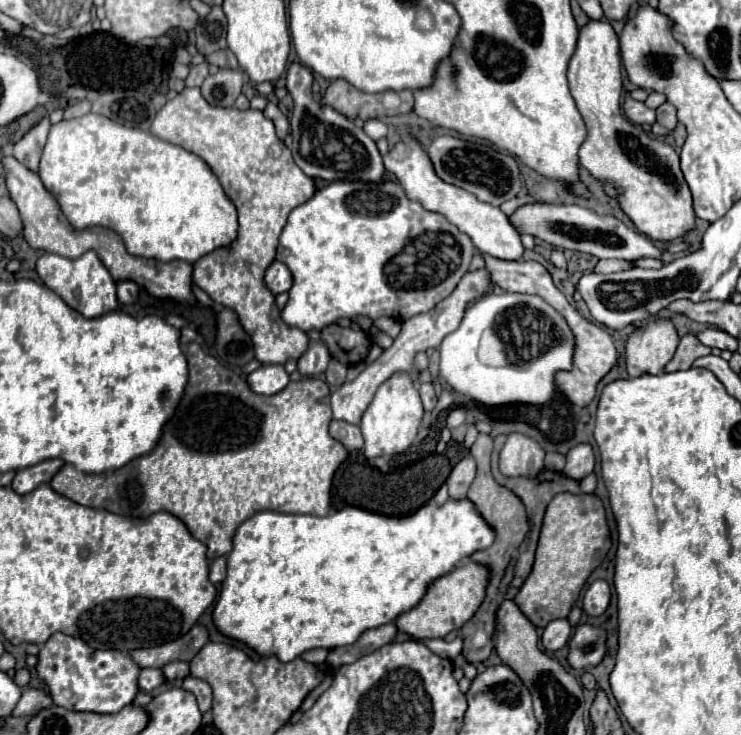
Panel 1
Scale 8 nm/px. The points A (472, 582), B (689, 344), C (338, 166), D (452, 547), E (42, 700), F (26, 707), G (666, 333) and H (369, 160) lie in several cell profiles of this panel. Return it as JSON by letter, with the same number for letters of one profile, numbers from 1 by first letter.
{"A":1,"B":2,"C":3,"D":4,"E":5,"F":5,"G":6,"H":3}

